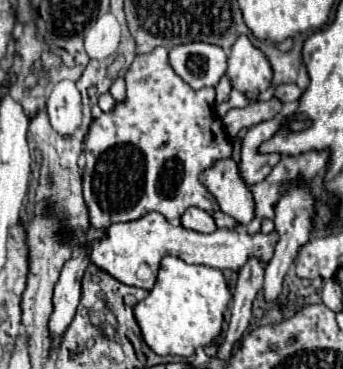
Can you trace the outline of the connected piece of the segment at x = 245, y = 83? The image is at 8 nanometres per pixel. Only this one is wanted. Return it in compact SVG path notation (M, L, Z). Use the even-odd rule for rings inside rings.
M240 35L228 55L226 77L234 89L254 101L258 93L270 87L272 69L268 59L250 43L250 39L246 35Z

